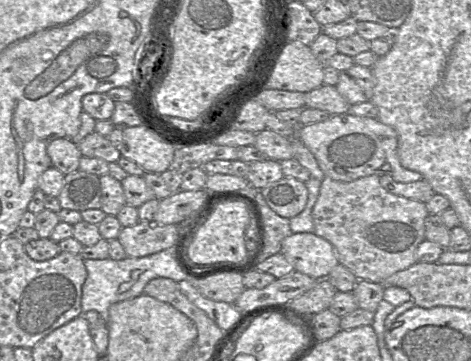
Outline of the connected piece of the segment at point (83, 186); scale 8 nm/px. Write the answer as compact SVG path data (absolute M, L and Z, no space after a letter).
M76 170L64 176L64 185L58 195L62 209L82 212L101 207L100 176Z

